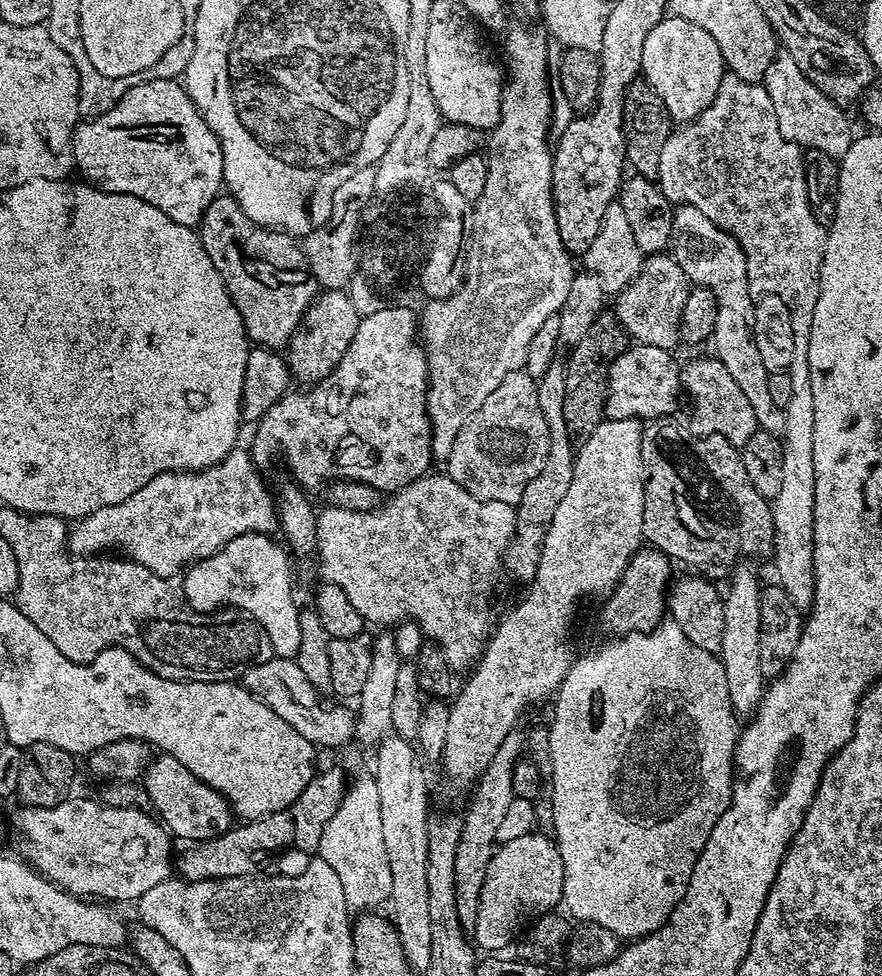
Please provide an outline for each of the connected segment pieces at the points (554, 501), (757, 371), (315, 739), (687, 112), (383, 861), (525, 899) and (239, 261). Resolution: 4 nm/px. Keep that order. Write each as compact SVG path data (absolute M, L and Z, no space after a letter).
M557 359L550 364L546 374L537 381L538 402L542 414L546 417L547 429L550 430L550 450L547 452L546 466L539 472L523 490L520 503L516 506L516 532L512 535L512 541L504 553L503 571L508 572L521 586L531 584L534 574L538 574L538 562L542 554L542 546L546 542L546 534L550 530L550 522L553 521L554 513L558 510L563 496L570 490L573 478L573 464L575 461L575 447L573 437L570 436L566 426L564 406L566 398L567 365Z
M689 204L679 205L672 214L671 247L678 266L682 266L689 281L693 285L711 289L716 296L720 309L710 337L710 344L716 347L715 355L726 366L726 370L730 370L730 374L746 394L757 425L765 432L780 434L784 430L786 412L770 398L770 371L759 354L754 330L756 304L747 280L747 254L730 231L723 227L720 229L716 224L719 223L702 210Z
M274 658L270 662L255 664L242 674L242 683L246 691L253 692L263 704L271 704L280 718L290 722L290 726L294 726L294 730L314 746L340 748L357 735L358 720L353 709L351 712L340 704L323 704L321 693L316 691L310 678L302 674L302 666L298 666L295 659Z
M671 14L665 15L664 20L654 26L654 30L650 30L646 46L642 50L642 64L643 79L647 80L650 86L654 86L654 90L658 90L658 98L666 102L666 110L676 122L695 120L696 116L710 107L723 86L726 75L724 55L709 32L702 30L702 26L694 22L686 22L686 18Z
M358 770L354 774L354 784L347 789L344 800L338 808L337 814L330 820L326 830L322 834L322 842L319 844L319 859L333 867L338 874L339 882L346 896L349 909L364 908L360 910L372 910L372 908L392 897L393 882L391 881L390 858L387 855L386 838L382 835L382 810L381 798L378 794L376 779L371 771Z
M539 830L522 834L522 838L510 838L490 858L486 882L482 882L476 925L470 930L471 939L481 953L503 953L503 948L517 939L516 932L523 933L541 916L549 915L555 909L552 907L563 899L564 863L555 839Z
M221 194L210 202L198 225L198 235L206 254L210 254L210 262L214 262L214 270L224 279L226 290L238 310L242 314L244 329L253 345L273 350L287 349L300 325L304 315L318 295L316 279L304 257L303 247L297 237L288 235L275 228L265 228L253 222L241 210L240 203L231 194Z

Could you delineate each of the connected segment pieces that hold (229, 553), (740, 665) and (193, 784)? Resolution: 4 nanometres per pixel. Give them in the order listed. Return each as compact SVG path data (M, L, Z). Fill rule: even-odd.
M247 532L234 538L234 542L222 551L192 565L182 576L184 599L196 612L212 614L227 608L239 610L267 627L268 616L276 612L272 603L279 598L280 588L288 588L292 584L293 561L289 553L283 547L280 549L272 539L268 534Z
M748 566L739 567L732 575L732 585L729 586L728 592L723 593L722 599L724 602L724 629L722 630L722 642L720 643L719 657L723 663L724 669L726 670L726 678L728 679L728 689L730 690L730 696L732 698L732 707L735 708L737 717L744 718L744 716L751 717L753 713L757 711L760 707L760 703L764 698L764 693L766 691L766 679L764 680L764 660L766 661L766 653L764 650L764 643L762 642L762 638L760 637L761 632L761 622L763 610L760 608L760 602L762 597L762 588L760 584L760 580L755 576L754 573L751 572L750 569L744 568Z
M157 755L142 777L142 788L147 803L153 804L155 815L166 825L177 841L207 842L216 836L226 834L234 824L232 805L218 790L202 782L178 758ZM180 839L180 840L179 840Z

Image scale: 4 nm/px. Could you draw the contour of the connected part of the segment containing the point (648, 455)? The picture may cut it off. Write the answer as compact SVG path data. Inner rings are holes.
M656 418L644 428L642 438L642 466L644 467L644 509L642 510L642 530L644 540L647 541L655 551L663 552L673 561L681 560L684 564L697 564L700 568L730 568L735 569L737 565L747 556L768 556L773 555L776 544L776 526L772 521L772 505L765 500L762 494L750 482L750 474L746 474L746 466L740 457L741 449L732 444L725 436L706 436L691 427L683 428L675 424L672 418Z

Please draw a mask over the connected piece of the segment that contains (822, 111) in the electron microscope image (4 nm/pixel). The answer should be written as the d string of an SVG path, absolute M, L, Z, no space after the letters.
M777 55L768 68L766 87L770 102L774 102L774 110L778 114L778 126L782 126L782 134L787 140L804 148L808 146L813 153L822 152L837 158L843 158L851 150L854 133L844 113L847 111L816 86L792 56Z

